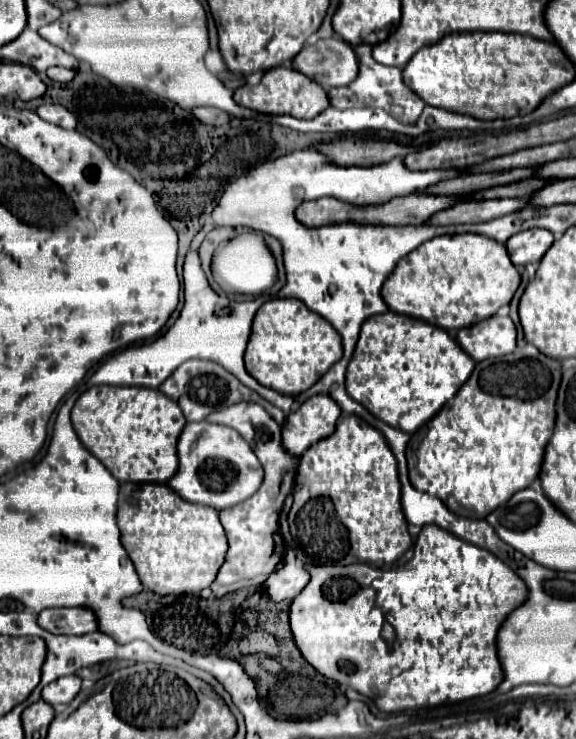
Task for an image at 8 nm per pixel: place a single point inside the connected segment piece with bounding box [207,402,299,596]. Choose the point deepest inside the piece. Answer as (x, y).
(255, 546)

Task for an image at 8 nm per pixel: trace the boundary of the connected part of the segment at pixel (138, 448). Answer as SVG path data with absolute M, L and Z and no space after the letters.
M93 386L71 410L81 444L109 468L119 482L167 482L177 472L177 440L185 426L181 408L151 388Z

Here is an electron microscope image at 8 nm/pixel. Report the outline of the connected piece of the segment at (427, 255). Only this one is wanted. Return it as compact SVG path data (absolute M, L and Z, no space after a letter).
M451 234L451 236L437 236L417 250L407 254L393 274L385 280L381 294L389 310L399 314L409 314L413 318L421 318L425 322L433 322L443 330L461 330L461 326L471 326L481 318L493 316L501 306L509 304L521 278L515 266L509 260L509 254L503 244L493 238L481 234Z

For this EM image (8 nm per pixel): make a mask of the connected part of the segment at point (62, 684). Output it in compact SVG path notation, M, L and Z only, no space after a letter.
M75 674L63 676L63 678L55 680L55 682L51 682L49 686L45 686L43 700L49 702L51 706L69 704L77 696L79 688L81 688L81 678L79 676L75 676Z

